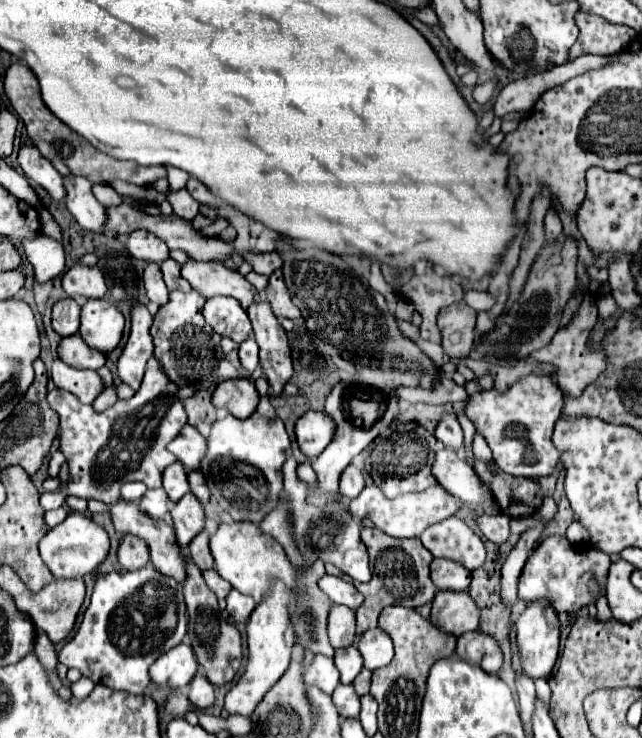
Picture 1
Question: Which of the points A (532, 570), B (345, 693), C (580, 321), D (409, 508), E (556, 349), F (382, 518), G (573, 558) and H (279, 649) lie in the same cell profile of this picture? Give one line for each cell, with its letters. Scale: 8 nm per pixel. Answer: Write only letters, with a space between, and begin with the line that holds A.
A G
B
C E
D F
H

